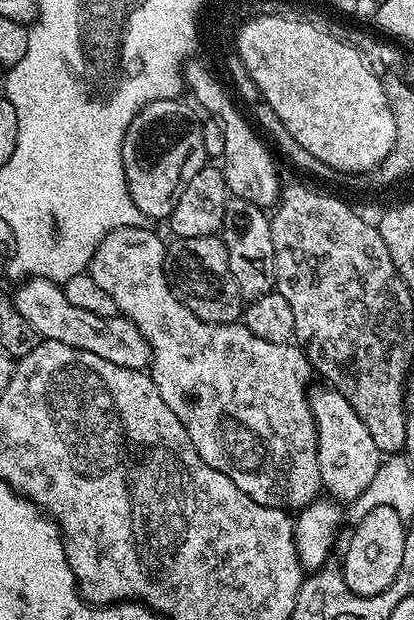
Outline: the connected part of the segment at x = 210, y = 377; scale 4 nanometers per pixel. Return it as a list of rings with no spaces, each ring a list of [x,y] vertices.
[[[147,227],[109,231],[105,235],[105,239],[101,239],[101,243],[93,255],[89,272],[93,283],[98,283],[104,291],[109,291],[109,295],[113,295],[119,313],[128,317],[137,327],[137,331],[141,331],[141,335],[149,343],[151,348],[149,372],[153,383],[157,387],[157,391],[161,391],[161,399],[165,399],[169,411],[173,411],[173,415],[177,415],[177,419],[181,419],[189,439],[193,439],[193,447],[197,447],[197,455],[201,455],[201,459],[205,459],[205,463],[209,463],[209,467],[221,471],[221,475],[229,475],[229,479],[233,479],[233,483],[237,483],[237,487],[241,487],[241,491],[245,491],[245,495],[249,495],[249,499],[253,499],[265,507],[298,511],[304,509],[307,505],[312,505],[323,489],[321,467],[317,457],[319,430],[316,429],[315,420],[311,414],[311,402],[308,397],[309,388],[307,389],[307,384],[310,383],[311,377],[313,378],[311,360],[304,355],[298,344],[282,345],[281,343],[269,343],[269,339],[257,339],[257,335],[253,335],[253,331],[249,331],[247,326],[242,323],[210,325],[201,319],[197,319],[197,315],[193,315],[193,311],[189,311],[187,305],[181,300],[180,294],[175,292],[169,280],[165,241],[162,241],[157,234],[150,233]]]

